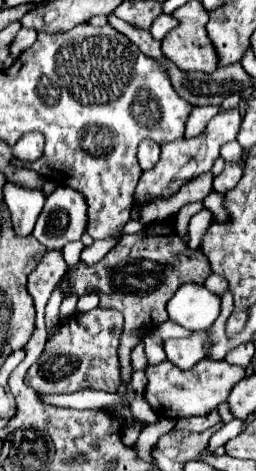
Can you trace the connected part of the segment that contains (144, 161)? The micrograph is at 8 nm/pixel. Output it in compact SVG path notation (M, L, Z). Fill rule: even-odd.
M142 140L138 144L138 162L142 170L150 170L160 160L160 146L154 140Z

